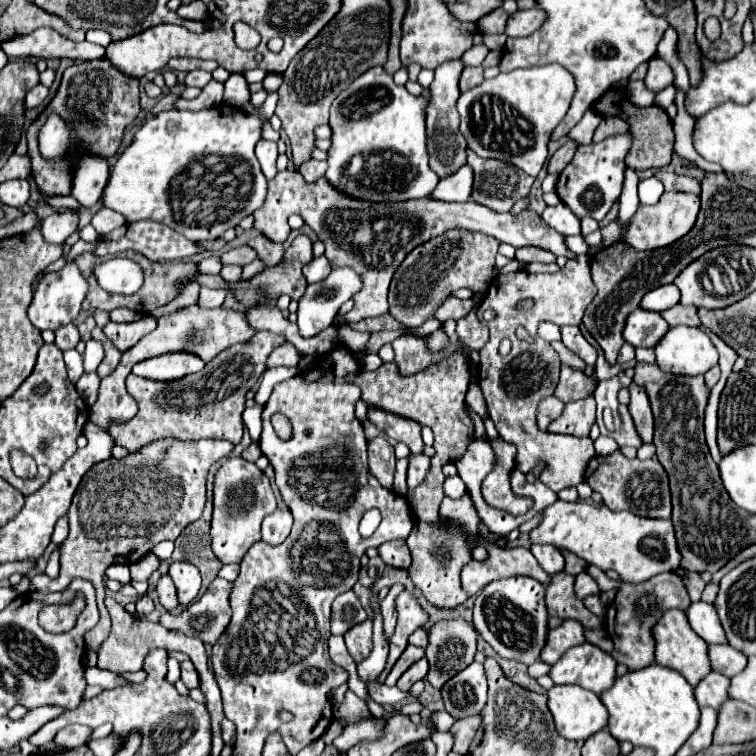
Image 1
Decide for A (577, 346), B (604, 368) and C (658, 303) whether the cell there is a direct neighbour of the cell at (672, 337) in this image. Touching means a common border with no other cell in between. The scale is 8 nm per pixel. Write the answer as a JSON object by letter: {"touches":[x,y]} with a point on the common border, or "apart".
{"A":"apart","B":"apart","C":"apart"}

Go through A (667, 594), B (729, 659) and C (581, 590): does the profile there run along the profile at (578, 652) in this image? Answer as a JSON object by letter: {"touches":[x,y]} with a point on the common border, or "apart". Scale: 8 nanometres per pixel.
{"A":{"touches":[613,658]},"B":"apart","C":"apart"}

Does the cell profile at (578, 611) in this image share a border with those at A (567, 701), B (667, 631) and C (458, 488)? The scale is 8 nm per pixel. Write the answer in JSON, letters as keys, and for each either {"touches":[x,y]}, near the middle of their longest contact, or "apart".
{"A":"apart","B":"apart","C":"apart"}

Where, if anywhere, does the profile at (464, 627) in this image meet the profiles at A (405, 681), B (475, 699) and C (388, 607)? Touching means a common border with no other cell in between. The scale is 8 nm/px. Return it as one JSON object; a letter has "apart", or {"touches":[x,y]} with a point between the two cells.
{"A":{"touches":[428,665]},"B":{"touches":[456,674]},"C":"apart"}

